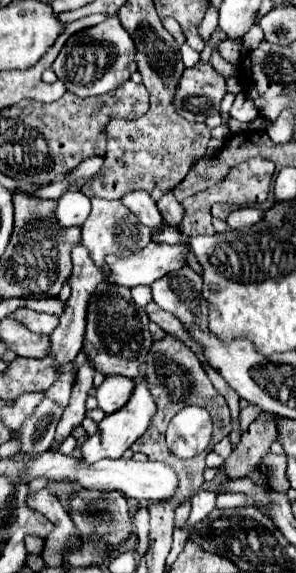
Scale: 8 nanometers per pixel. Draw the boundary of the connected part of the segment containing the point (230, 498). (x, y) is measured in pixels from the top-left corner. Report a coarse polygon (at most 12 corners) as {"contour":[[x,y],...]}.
{"contour":[[220,494],[219,509],[250,507],[255,500],[241,494]]}

